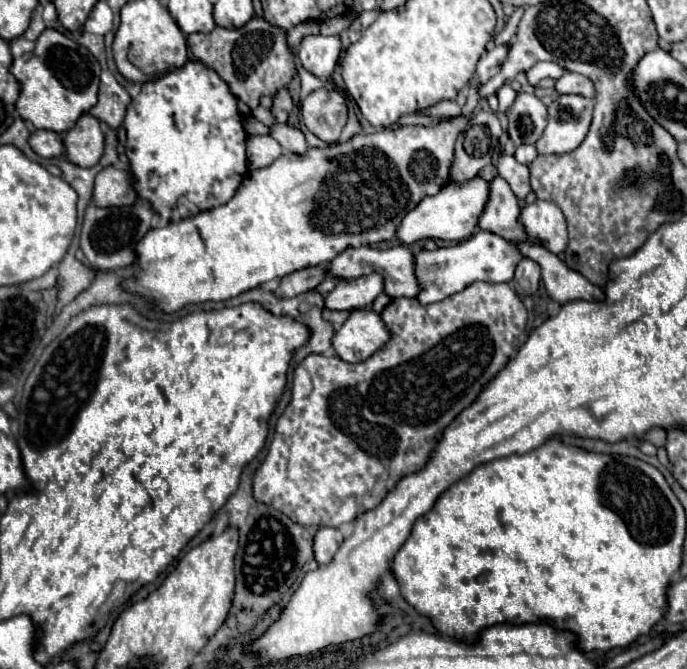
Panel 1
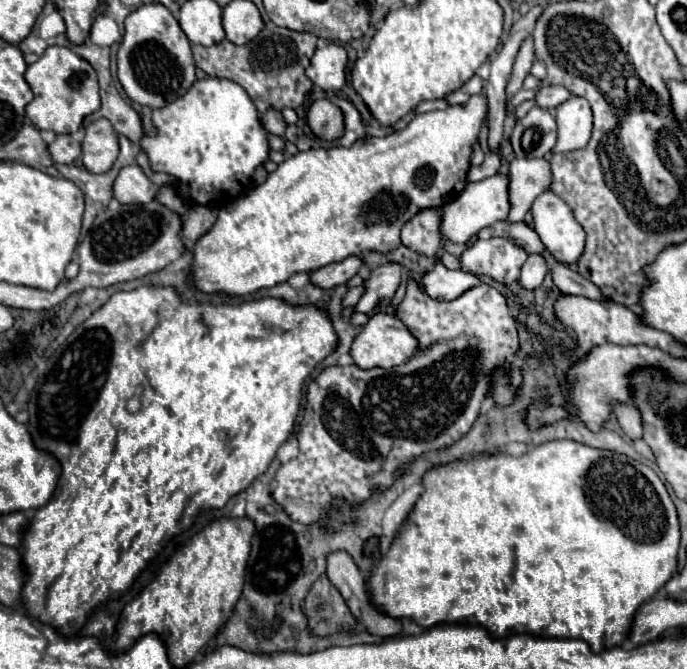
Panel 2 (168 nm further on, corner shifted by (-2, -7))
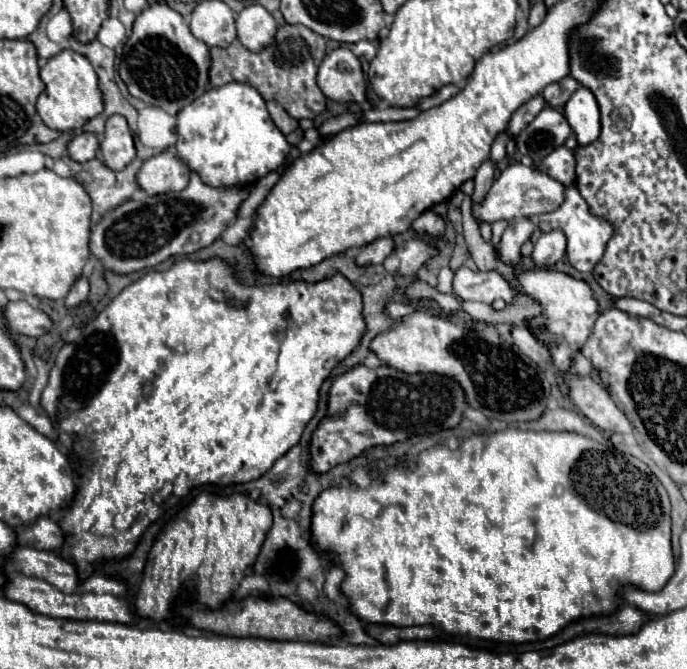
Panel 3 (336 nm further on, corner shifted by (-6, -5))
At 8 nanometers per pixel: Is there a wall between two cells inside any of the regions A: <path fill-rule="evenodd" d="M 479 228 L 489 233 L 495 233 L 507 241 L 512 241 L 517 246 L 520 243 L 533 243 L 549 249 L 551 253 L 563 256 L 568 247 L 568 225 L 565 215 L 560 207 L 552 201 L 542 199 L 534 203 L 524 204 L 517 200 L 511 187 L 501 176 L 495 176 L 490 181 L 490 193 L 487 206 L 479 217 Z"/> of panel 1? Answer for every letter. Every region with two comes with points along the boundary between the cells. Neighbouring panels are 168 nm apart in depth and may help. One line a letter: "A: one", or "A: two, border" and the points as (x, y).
A: two, border (522, 205), (519, 221), (526, 232), (540, 243)

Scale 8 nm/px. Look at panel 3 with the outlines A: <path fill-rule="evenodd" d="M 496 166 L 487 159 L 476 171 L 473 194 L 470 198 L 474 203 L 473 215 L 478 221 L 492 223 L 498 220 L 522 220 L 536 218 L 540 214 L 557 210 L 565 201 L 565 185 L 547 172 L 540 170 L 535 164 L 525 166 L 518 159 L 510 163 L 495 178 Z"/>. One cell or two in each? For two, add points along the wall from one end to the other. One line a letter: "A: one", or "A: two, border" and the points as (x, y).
A: two, border (495, 178), (481, 203), (474, 204)

